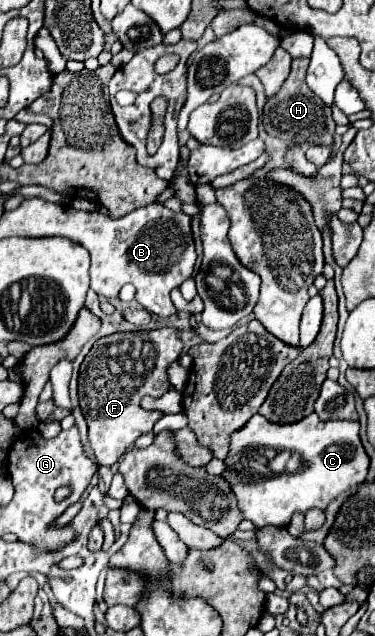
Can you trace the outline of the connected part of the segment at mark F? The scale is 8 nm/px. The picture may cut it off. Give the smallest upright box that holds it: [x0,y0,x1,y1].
[78,327,182,467]

